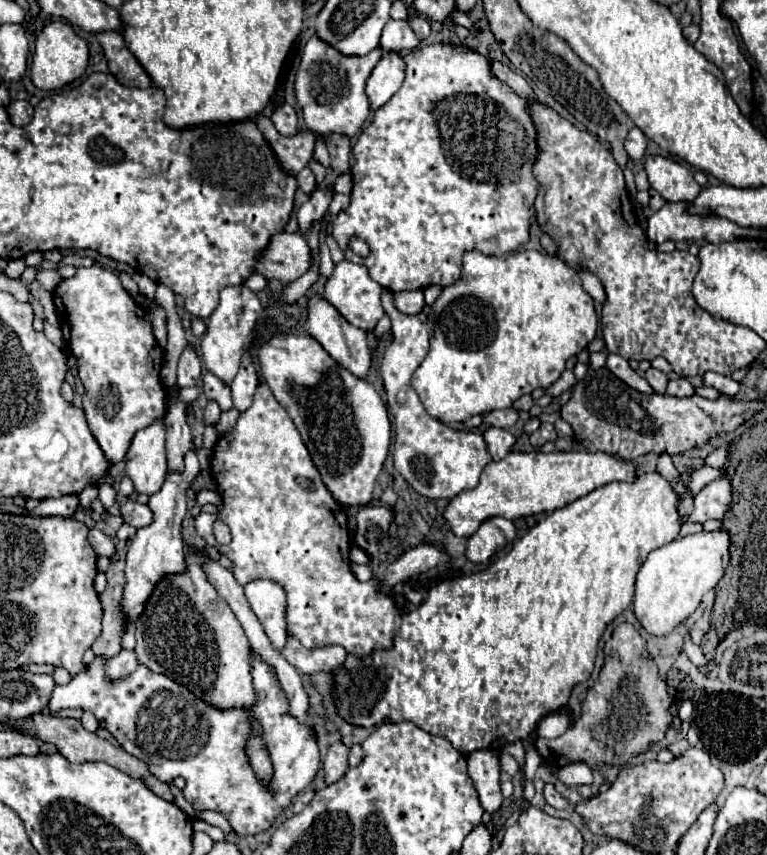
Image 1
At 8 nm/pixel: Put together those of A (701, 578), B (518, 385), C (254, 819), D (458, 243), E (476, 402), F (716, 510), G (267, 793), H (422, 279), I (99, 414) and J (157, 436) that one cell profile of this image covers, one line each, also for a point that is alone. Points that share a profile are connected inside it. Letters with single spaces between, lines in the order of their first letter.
A
B E
C G
D H
F
I
J

